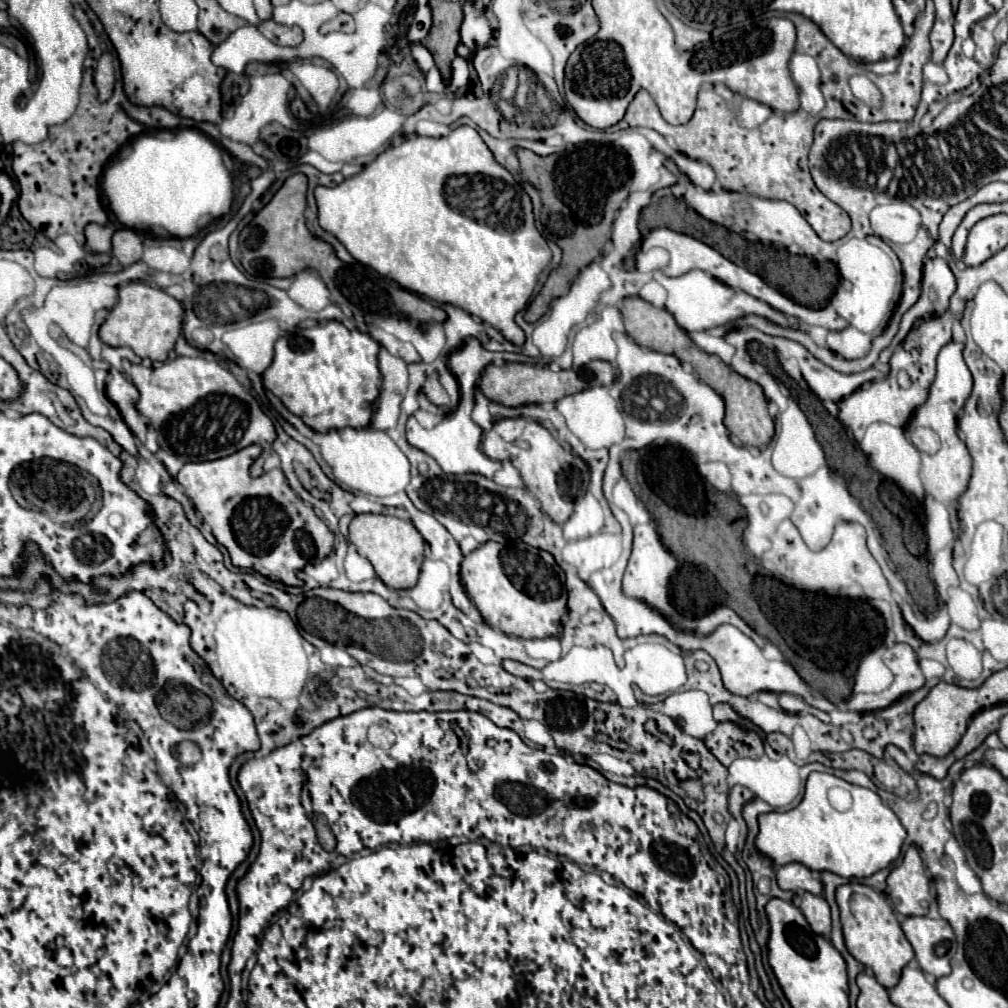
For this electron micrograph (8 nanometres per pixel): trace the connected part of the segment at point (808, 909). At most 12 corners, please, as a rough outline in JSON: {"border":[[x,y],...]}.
{"border":[[802,893],[800,911],[816,935],[830,937],[824,897]]}

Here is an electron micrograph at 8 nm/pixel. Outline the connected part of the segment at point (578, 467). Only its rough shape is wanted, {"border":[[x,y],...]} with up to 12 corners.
{"border":[[502,419],[482,439],[508,459],[556,523],[590,483],[588,465],[538,421]]}

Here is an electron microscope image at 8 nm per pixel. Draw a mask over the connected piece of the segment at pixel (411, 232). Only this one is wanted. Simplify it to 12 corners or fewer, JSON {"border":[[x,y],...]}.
{"border":[[472,127],[410,135],[320,227],[514,345],[552,253]]}

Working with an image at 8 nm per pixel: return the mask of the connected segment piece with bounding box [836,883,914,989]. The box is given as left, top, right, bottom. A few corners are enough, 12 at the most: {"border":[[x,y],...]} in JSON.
{"border":[[872,887],[836,891],[854,959],[892,989],[912,945]]}

